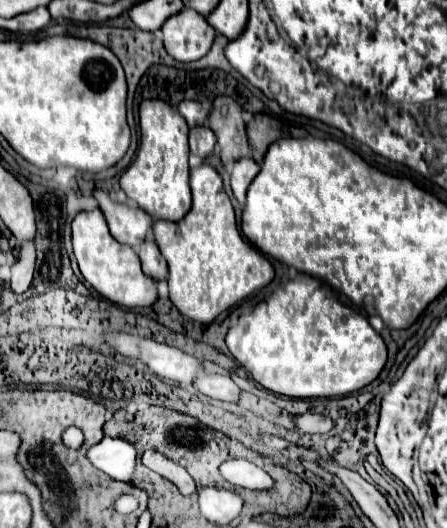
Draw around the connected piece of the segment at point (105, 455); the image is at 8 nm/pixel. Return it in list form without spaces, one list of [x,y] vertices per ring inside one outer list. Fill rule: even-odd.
[[[103,436],[103,440],[87,450],[89,462],[109,478],[131,482],[137,468],[137,450],[125,438]]]

